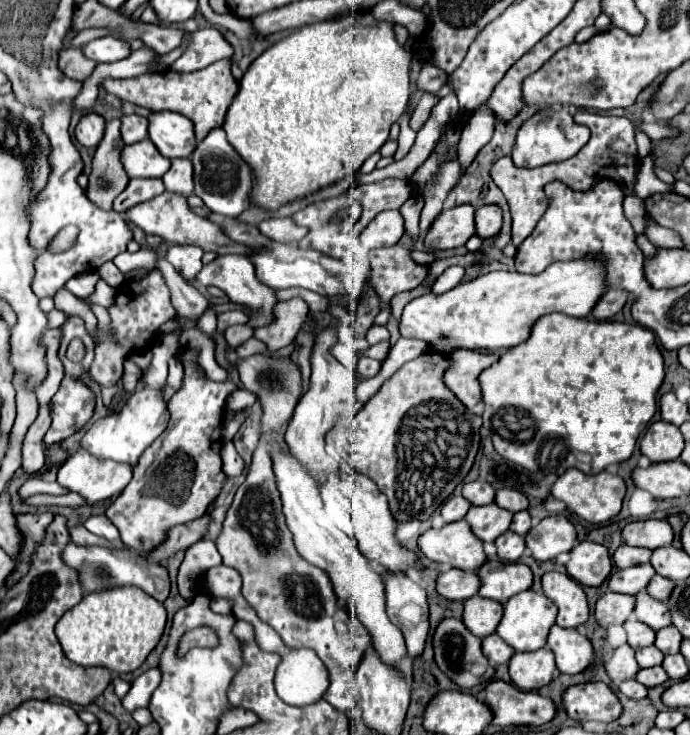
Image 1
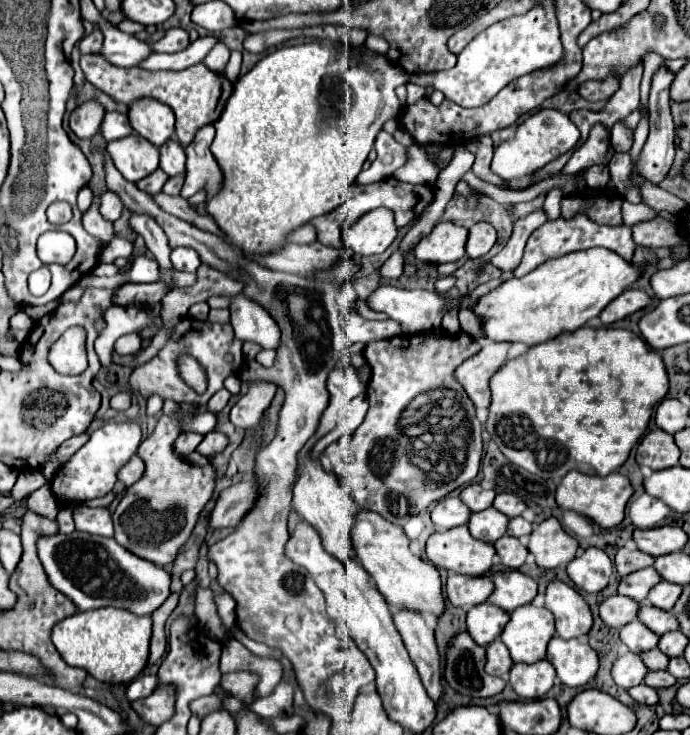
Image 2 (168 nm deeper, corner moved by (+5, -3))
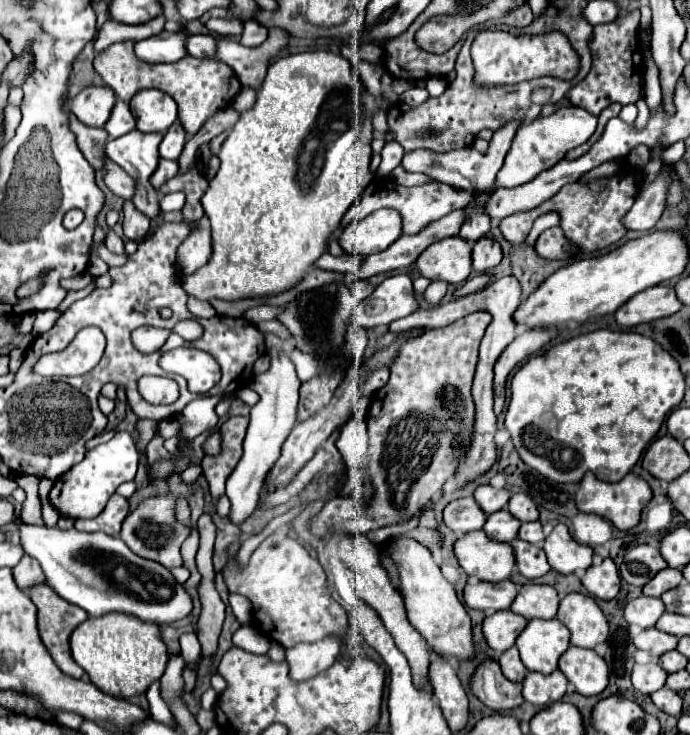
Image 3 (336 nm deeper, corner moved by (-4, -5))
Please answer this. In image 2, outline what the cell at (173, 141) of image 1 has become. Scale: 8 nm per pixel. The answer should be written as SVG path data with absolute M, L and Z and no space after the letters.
M137 100L129 106L129 120L133 130L155 144L157 148L173 136L175 116L165 104L157 100Z

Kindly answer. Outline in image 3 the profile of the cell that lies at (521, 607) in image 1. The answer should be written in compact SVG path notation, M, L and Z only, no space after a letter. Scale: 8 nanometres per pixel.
M530 620L518 636L516 646L520 658L530 672L552 674L558 670L558 658L570 646L570 630L554 620Z

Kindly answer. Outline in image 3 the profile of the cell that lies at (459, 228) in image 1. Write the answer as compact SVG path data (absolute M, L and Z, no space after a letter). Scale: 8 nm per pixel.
M460 236L444 238L430 244L416 260L420 276L428 280L444 280L448 284L460 284L468 280L472 272L472 246Z

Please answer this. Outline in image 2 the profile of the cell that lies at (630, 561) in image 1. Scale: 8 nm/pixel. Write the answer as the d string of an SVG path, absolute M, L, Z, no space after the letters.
M619 548L615 554L615 568L619 576L627 576L635 570L647 568L653 564L653 556L639 552L639 550L629 550L629 548Z

